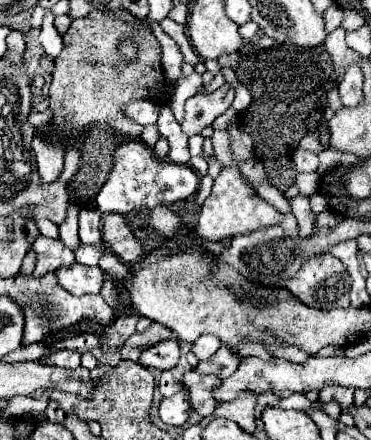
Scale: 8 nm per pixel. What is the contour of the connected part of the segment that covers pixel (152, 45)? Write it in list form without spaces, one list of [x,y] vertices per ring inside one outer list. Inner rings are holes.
[[[82,18],[79,20],[79,25],[80,27],[74,27],[74,19],[72,20],[68,32],[63,36],[65,48],[63,53],[55,59],[55,69],[51,73],[53,81],[51,81],[51,89],[49,89],[49,103],[51,103],[49,109],[53,111],[53,123],[57,127],[57,133],[75,135],[83,127],[89,127],[93,123],[105,123],[105,125],[113,127],[119,135],[139,137],[143,127],[133,123],[131,119],[127,119],[123,115],[121,107],[129,101],[135,101],[135,99],[153,99],[153,101],[163,99],[165,77],[161,71],[161,45],[159,45],[159,41],[150,31],[139,31],[139,27],[135,23],[129,23],[123,19],[89,20]],[[126,37],[134,40],[138,45],[137,59],[129,61],[133,65],[120,61],[121,57],[117,46],[119,41]]]

